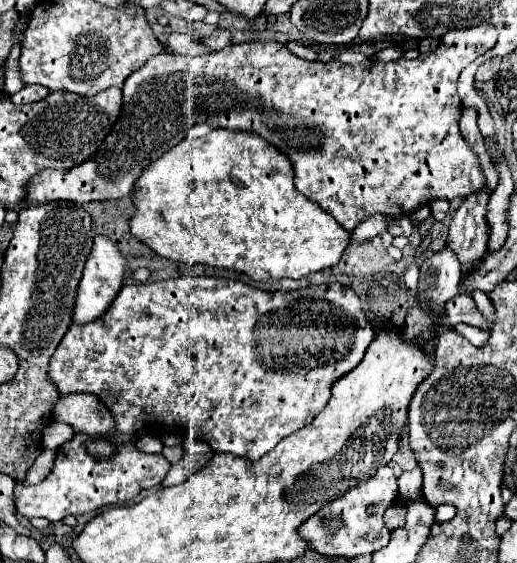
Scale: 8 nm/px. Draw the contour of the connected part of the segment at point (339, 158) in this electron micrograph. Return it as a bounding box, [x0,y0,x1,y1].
[27,23,497,231]

